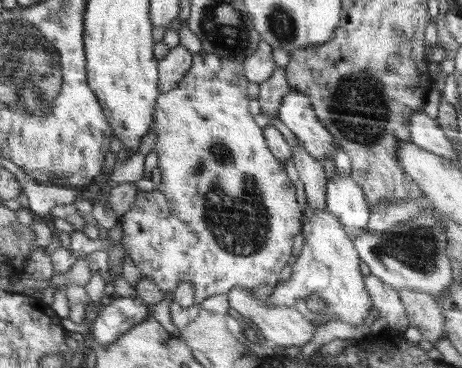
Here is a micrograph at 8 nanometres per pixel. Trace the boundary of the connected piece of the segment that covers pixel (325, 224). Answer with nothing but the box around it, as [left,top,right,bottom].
[268,207,373,327]

